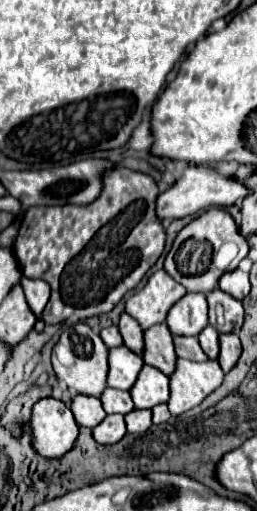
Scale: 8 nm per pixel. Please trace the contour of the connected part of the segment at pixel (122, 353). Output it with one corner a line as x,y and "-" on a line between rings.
114,347
110,349
110,373
108,373
108,387
130,391
130,387
136,383
138,373
144,365
142,357
132,353
128,347

